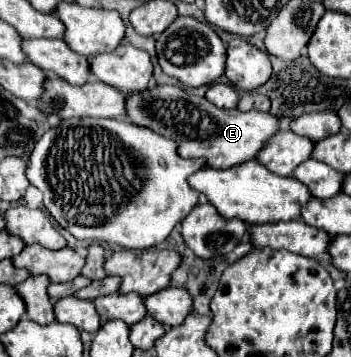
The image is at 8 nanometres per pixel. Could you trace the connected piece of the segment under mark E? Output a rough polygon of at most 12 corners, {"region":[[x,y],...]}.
{"region":[[179,86],[129,94],[127,120],[213,168],[255,160],[271,112],[223,110]]}

